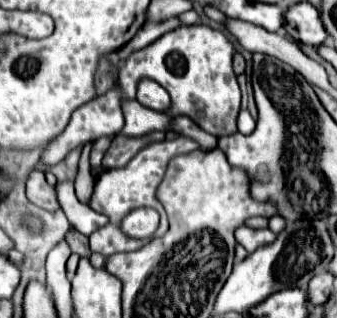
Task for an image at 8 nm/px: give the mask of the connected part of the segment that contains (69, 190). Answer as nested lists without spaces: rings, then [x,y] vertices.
[[[66,181],[56,185],[57,197],[59,197],[59,205],[65,211],[67,219],[71,221],[71,225],[83,233],[83,235],[91,235],[93,231],[97,231],[99,227],[107,225],[107,217],[93,211],[87,205],[81,205],[81,201],[77,199],[75,193],[74,182]]]

